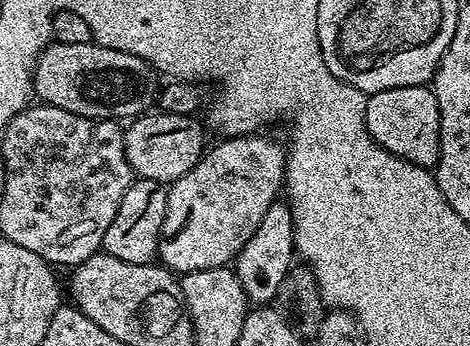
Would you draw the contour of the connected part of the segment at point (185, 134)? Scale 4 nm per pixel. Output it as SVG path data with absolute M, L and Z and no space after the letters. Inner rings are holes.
M170 111L144 113L128 122L123 132L125 157L132 172L138 178L152 179L164 185L170 185L176 179L185 177L193 165L199 163L205 150L203 131L205 127L198 118L190 115L172 115Z

